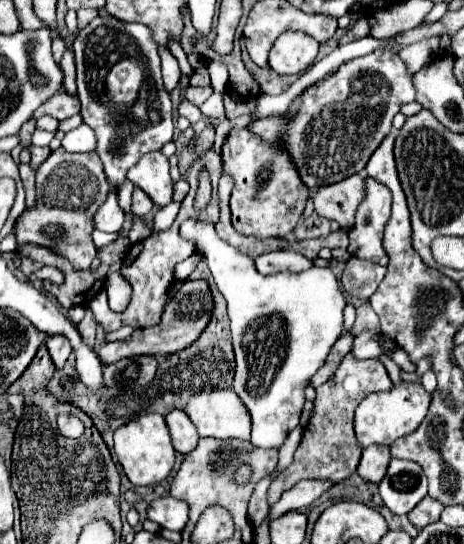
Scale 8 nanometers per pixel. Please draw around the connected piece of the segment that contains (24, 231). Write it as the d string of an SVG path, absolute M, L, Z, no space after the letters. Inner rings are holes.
M65 148L53 150L49 158L37 170L37 206L29 212L23 212L17 220L17 244L41 244L41 246L57 246L57 252L67 256L75 268L89 268L95 258L95 246L91 240L93 224L91 218L101 206L101 198L105 202L109 192L109 182L103 174L101 160L95 152L71 154ZM49 224L57 224L65 230L65 238L45 238L45 228Z

